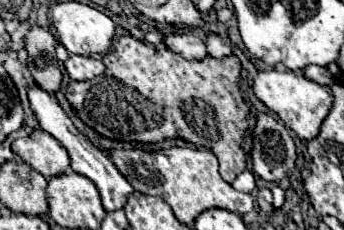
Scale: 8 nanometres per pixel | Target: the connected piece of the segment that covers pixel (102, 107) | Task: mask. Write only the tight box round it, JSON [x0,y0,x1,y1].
[65,35,249,183]

